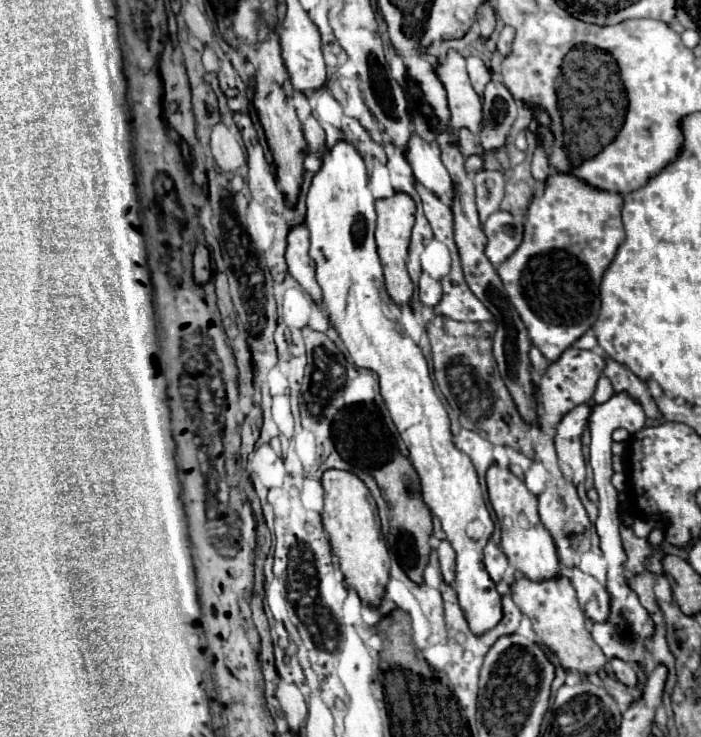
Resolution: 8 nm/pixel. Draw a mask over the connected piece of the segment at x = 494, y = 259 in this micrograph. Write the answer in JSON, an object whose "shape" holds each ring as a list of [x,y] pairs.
{"shape":[[[500,211],[492,213],[484,225],[484,233],[488,237],[486,257],[492,265],[506,261],[522,243],[522,223],[516,221],[510,213]]]}

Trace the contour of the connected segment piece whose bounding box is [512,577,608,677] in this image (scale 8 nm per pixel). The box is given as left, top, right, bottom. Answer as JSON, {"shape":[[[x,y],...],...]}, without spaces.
{"shape":[[[520,577],[512,585],[512,599],[532,621],[538,641],[558,657],[564,671],[578,671],[580,675],[588,677],[606,667],[608,659],[602,655],[602,649],[594,643],[590,631],[586,629],[586,617],[578,605],[576,591],[568,577],[558,577],[554,581],[530,581]]]}

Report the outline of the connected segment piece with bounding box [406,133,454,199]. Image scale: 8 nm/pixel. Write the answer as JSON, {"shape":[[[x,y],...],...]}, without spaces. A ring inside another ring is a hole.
{"shape":[[[416,133],[414,139],[410,139],[410,151],[406,153],[406,159],[416,175],[416,179],[436,197],[454,197],[454,183],[440,159],[438,149],[422,141]]]}

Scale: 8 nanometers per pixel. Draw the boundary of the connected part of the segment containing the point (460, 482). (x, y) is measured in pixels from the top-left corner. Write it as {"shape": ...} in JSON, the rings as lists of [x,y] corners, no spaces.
{"shape":[[[340,141],[332,147],[332,151],[326,151],[324,163],[316,177],[312,179],[310,191],[308,191],[308,213],[306,213],[306,227],[310,231],[310,257],[316,261],[316,279],[324,293],[324,307],[326,315],[332,323],[332,327],[338,331],[340,339],[344,341],[352,361],[356,367],[370,369],[380,379],[380,393],[384,397],[384,405],[390,411],[390,417],[406,443],[420,483],[422,483],[422,497],[424,503],[430,507],[430,511],[440,519],[442,529],[446,533],[446,539],[456,551],[456,593],[458,603],[464,611],[464,617],[470,625],[470,631],[480,637],[486,631],[494,629],[502,619],[502,597],[496,591],[496,583],[490,579],[484,561],[482,561],[482,549],[486,547],[494,523],[490,519],[490,513],[486,509],[480,483],[474,471],[474,465],[470,463],[468,455],[462,455],[462,451],[456,449],[450,433],[450,419],[448,413],[440,401],[440,397],[434,391],[434,383],[430,379],[428,363],[420,351],[420,347],[406,335],[406,331],[398,331],[398,319],[400,319],[400,307],[394,305],[390,295],[386,293],[384,277],[382,277],[382,265],[376,253],[374,243],[374,225],[376,225],[376,211],[374,211],[374,197],[368,187],[368,173],[364,159],[354,149],[354,145]]]}

